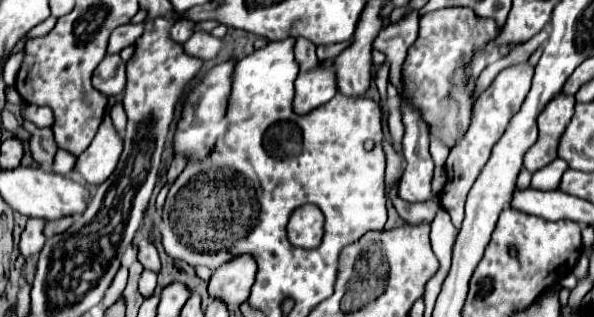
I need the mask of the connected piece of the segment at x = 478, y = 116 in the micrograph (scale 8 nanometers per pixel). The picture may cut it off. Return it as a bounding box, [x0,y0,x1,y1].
[440,60,534,228]

